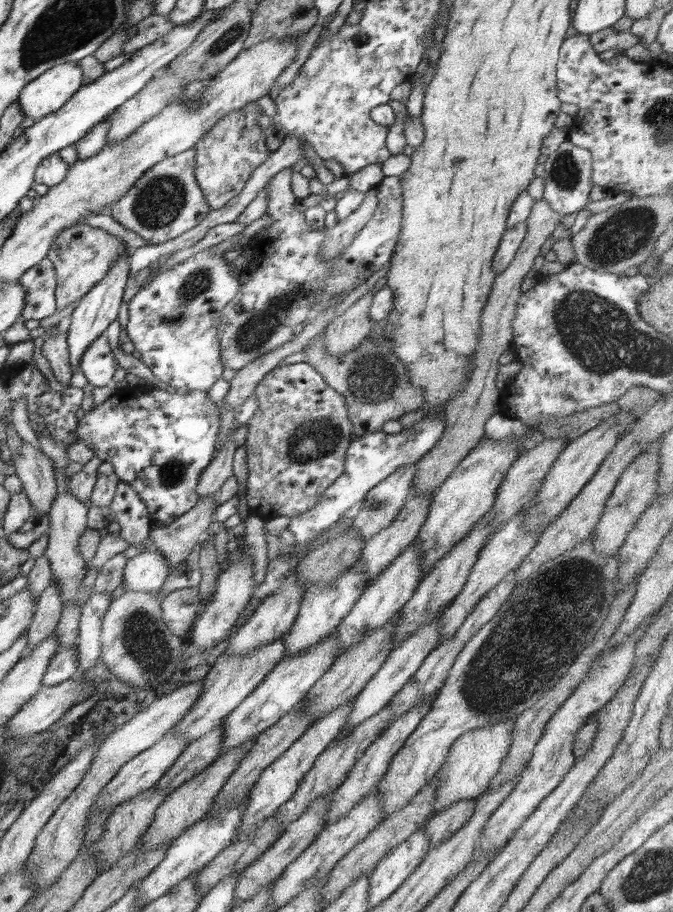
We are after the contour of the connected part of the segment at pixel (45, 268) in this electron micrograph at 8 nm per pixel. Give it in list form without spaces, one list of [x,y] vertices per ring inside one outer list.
[[[46,258],[26,271],[19,279],[26,289],[21,320],[42,320],[58,310],[55,299],[56,271],[53,263]]]

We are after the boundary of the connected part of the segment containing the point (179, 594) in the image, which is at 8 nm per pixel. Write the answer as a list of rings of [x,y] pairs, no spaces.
[[[179,586],[166,598],[160,598],[162,620],[179,637],[191,631],[190,626],[206,603],[199,595],[199,588]]]

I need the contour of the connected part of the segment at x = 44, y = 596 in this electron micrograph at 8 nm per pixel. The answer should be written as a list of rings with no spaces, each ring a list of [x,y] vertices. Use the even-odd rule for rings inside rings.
[[[55,580],[49,582],[48,588],[44,589],[35,606],[35,613],[27,628],[28,644],[23,654],[26,656],[41,642],[55,632],[58,626],[62,609],[64,608],[60,596],[59,586]]]

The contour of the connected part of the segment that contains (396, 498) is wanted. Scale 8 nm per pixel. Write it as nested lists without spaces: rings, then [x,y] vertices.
[[[417,462],[410,466],[401,466],[367,492],[364,505],[353,520],[353,528],[357,529],[364,540],[388,528],[396,520],[399,510],[410,496],[416,469]]]

